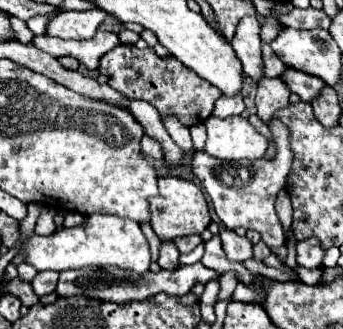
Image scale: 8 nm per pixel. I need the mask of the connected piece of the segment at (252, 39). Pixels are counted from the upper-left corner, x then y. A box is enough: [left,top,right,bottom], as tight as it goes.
[232,16,264,80]

